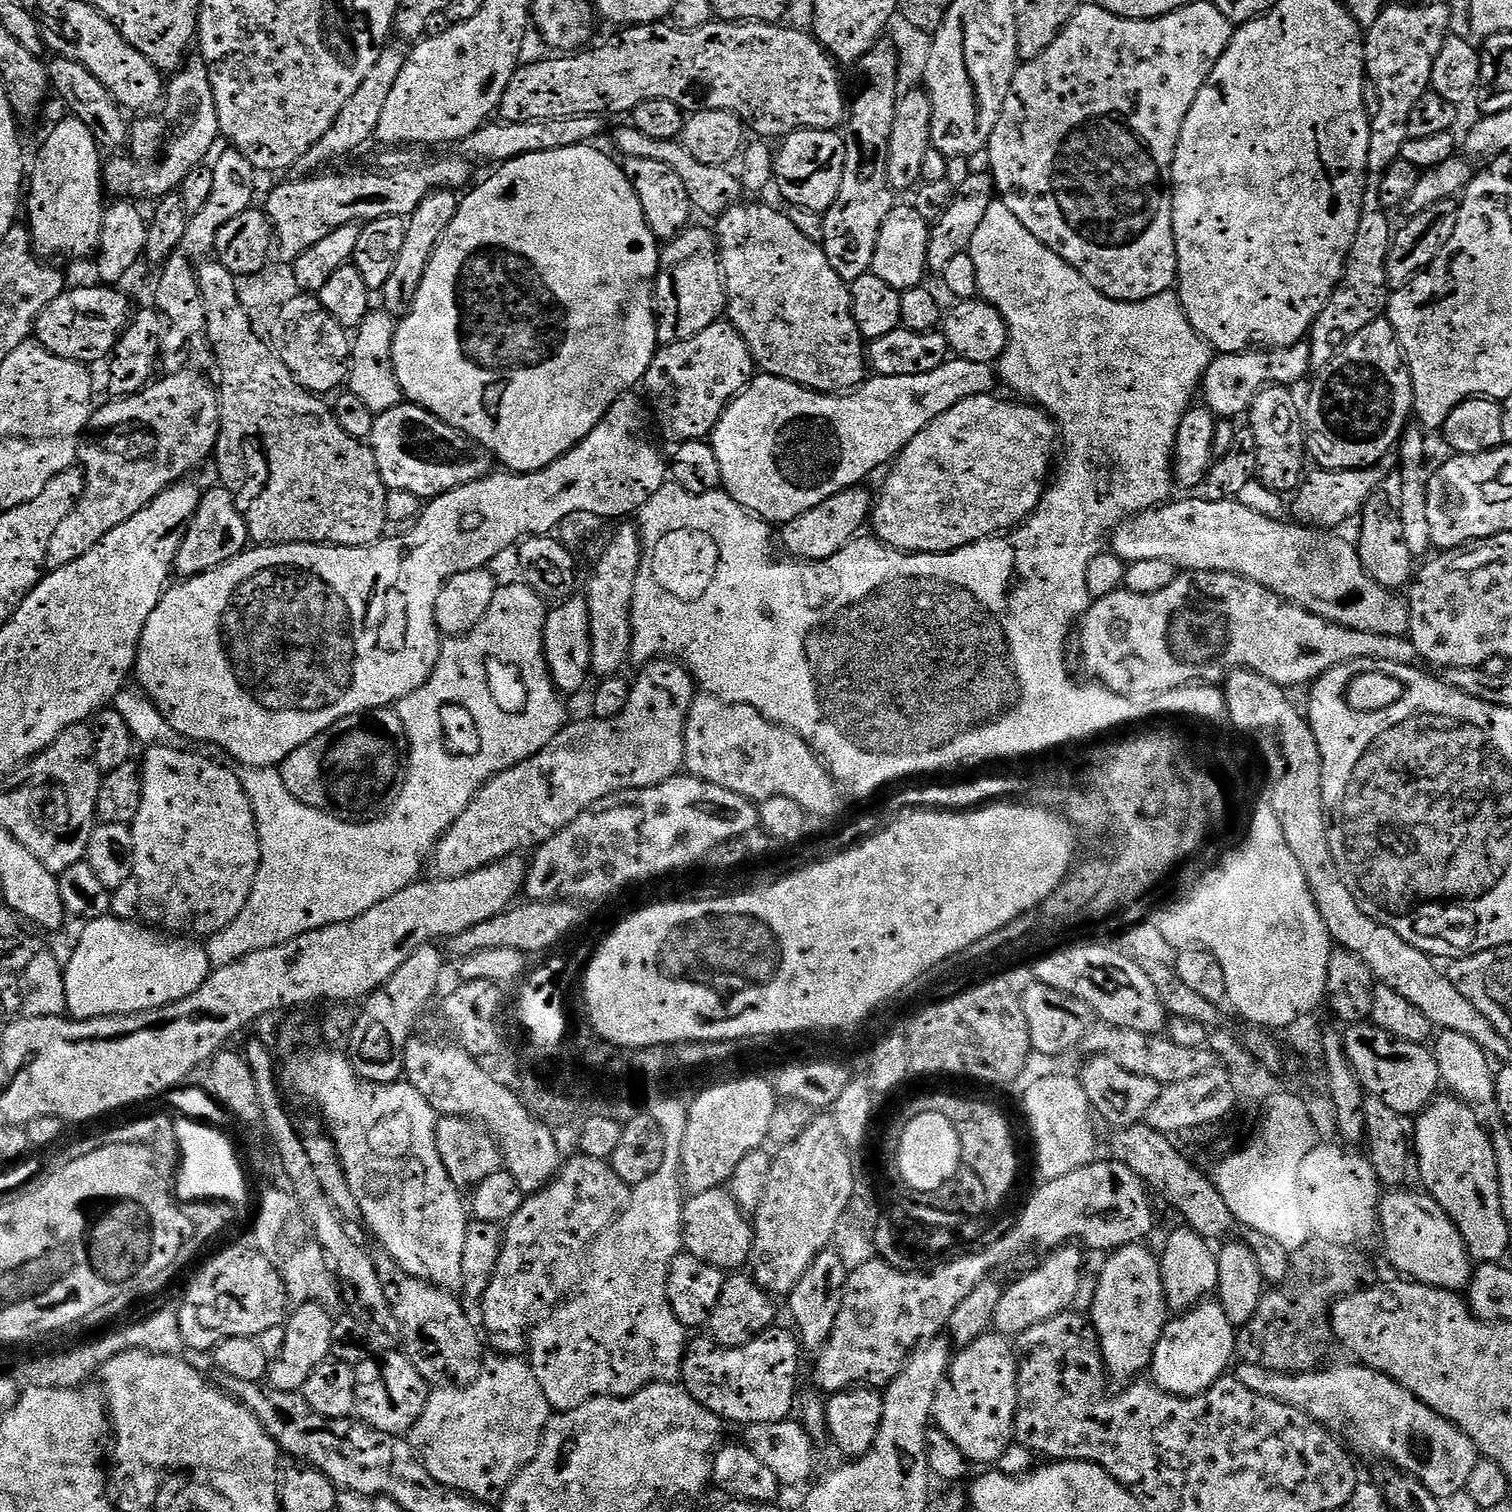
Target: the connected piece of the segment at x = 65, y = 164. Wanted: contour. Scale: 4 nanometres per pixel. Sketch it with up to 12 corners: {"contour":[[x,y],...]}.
{"contour":[[65,115],[26,180],[37,256],[91,257],[102,149]]}

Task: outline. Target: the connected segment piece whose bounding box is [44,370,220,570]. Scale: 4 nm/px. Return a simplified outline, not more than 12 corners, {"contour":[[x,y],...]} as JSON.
{"contour":[[196,370],[109,399],[78,449],[84,493],[45,569],[98,546],[215,453]]}

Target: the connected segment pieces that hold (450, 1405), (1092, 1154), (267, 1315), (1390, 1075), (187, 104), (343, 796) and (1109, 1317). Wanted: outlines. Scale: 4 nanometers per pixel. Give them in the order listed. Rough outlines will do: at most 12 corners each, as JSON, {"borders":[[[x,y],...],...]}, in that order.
{"borders":[[[527,1359],[429,1391],[410,1433],[435,1480],[499,1501],[554,1412]],[[1075,1075],[1024,1092],[1041,1181],[1096,1163],[1094,1109]],[[263,1251],[205,1262],[178,1304],[185,1349],[258,1338],[289,1308]],[[1371,1022],[1345,1027],[1346,1058],[1368,1096],[1405,1118],[1437,1099],[1424,1044]],[[203,60],[167,81],[159,114],[130,128],[120,176],[175,192],[220,136]],[[391,707],[347,716],[280,763],[286,790],[352,824],[408,777]],[[1117,1248],[1090,1319],[1111,1379],[1147,1373],[1170,1319],[1157,1253]]]}

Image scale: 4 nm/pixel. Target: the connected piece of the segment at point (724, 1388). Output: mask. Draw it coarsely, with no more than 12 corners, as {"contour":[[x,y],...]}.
{"contour":[[693,1339],[682,1386],[724,1422],[789,1419],[802,1345]]}

